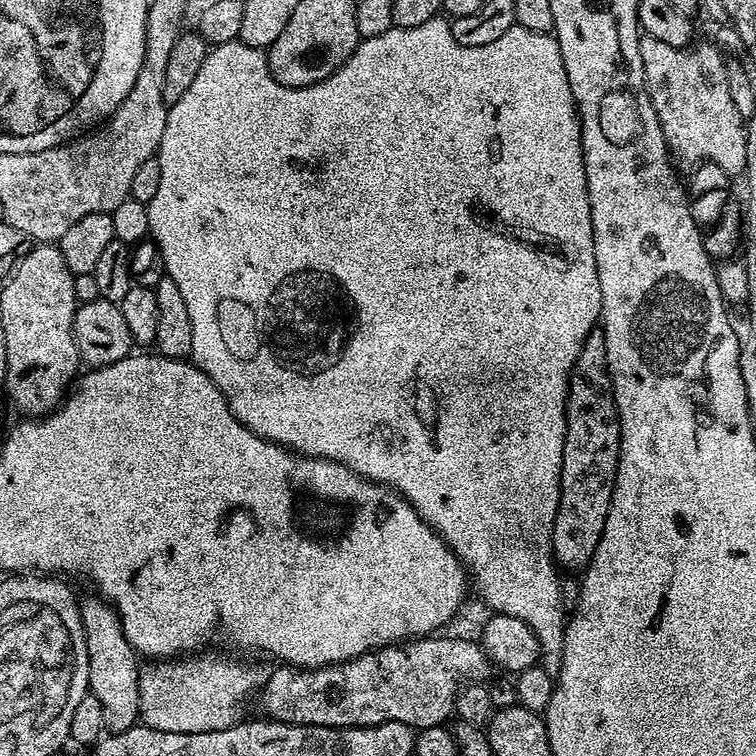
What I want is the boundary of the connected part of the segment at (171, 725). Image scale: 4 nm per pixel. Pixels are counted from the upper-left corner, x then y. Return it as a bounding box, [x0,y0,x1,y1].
[140,654,248,734]

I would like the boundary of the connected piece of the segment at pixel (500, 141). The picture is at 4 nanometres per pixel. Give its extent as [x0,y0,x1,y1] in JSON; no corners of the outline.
[147,18,602,674]

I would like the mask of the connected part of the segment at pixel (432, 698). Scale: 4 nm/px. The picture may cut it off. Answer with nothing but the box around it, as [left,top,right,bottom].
[263,634,490,730]

